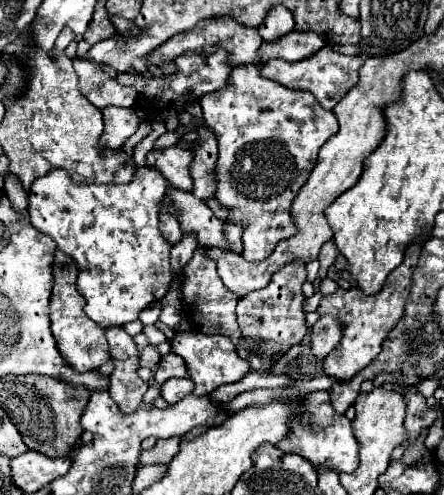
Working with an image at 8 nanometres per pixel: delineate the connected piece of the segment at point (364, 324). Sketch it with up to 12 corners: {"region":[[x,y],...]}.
{"region":[[421,243],[375,295],[337,289],[319,313],[343,323],[323,371],[351,379],[381,353],[403,315]]}

